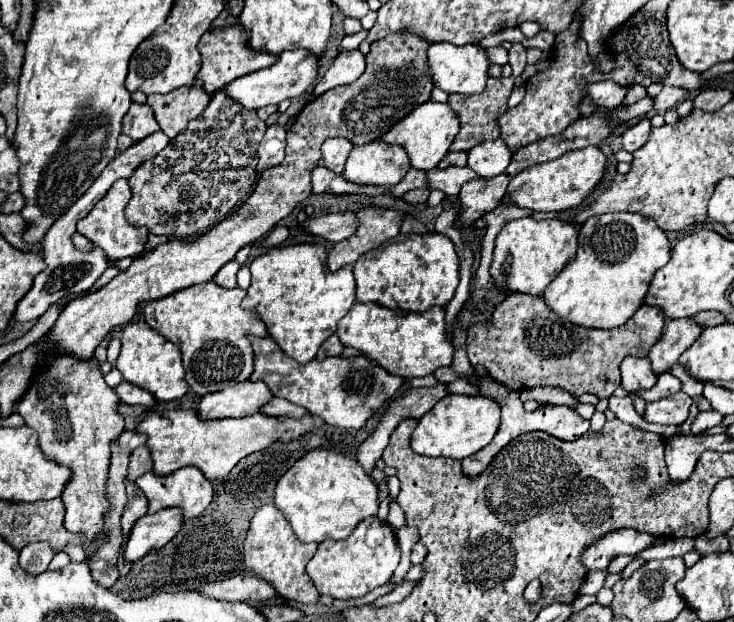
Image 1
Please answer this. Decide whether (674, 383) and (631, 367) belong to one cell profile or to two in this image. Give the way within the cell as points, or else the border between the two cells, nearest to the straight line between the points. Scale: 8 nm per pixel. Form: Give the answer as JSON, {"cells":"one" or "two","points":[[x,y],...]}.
{"cells":"two","points":[[634,393],[641,389],[652,388],[652,386],[654,386],[654,384],[656,384],[657,382],[657,375]]}

